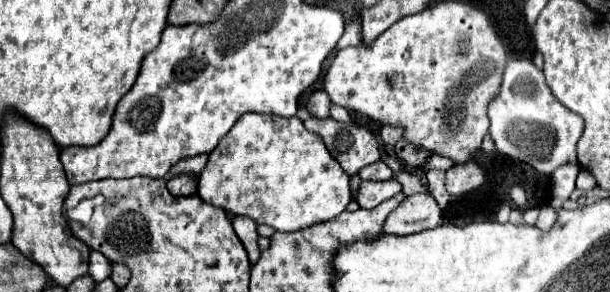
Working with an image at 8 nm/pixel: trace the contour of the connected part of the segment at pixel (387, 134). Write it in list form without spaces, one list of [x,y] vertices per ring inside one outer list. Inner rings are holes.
[[[387,125],[387,127],[381,127],[379,137],[381,137],[381,141],[383,141],[387,147],[393,147],[393,145],[395,145],[395,143],[397,143],[397,141],[403,137],[403,129]]]

